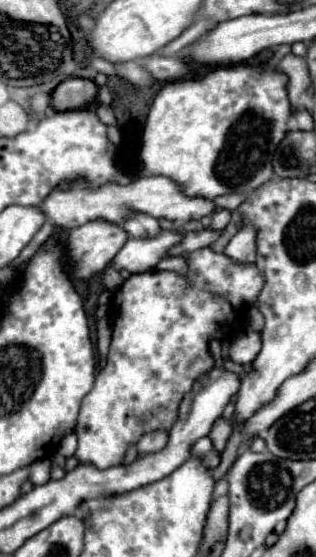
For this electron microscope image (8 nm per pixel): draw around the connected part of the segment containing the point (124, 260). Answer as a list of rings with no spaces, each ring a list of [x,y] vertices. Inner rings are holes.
[[[162,230],[158,238],[148,238],[148,240],[130,238],[122,246],[122,250],[114,256],[110,266],[114,270],[128,270],[130,274],[150,272],[166,256],[168,248],[180,240],[182,240],[182,234],[174,234],[168,230]]]

